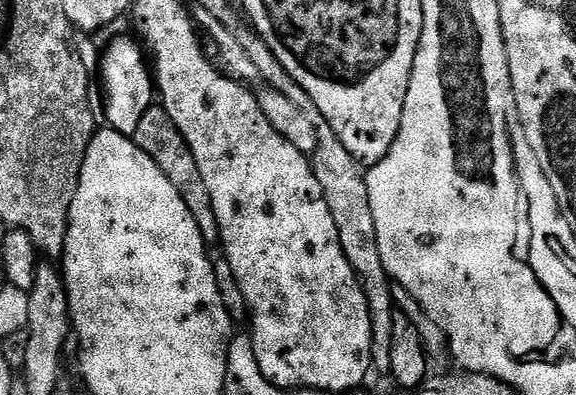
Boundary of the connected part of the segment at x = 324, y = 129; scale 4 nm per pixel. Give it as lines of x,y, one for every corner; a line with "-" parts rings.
237,31
236,36
251,61
258,66
260,80
267,87
286,94
286,98
290,98
294,106
298,106
308,117
316,121
318,146
310,156
312,169
324,191
326,206
330,206
330,214
334,214
334,226
338,226
338,242
342,242
342,250
366,294
372,327
373,369
377,373
380,371
382,374
388,374
390,373
390,341
394,334
397,306
394,298
391,297
391,286
394,281
382,262
382,254
378,254
378,234
374,230
374,214
370,210
370,194
365,169
352,157
350,150
346,150
346,146
338,142
338,134
334,134
334,130
330,130
330,126
320,119
320,111
318,106
314,106
310,94
306,94
302,86
292,81
290,74
278,62
278,58
274,58
270,46
266,46
266,42
256,35
255,31
247,31

